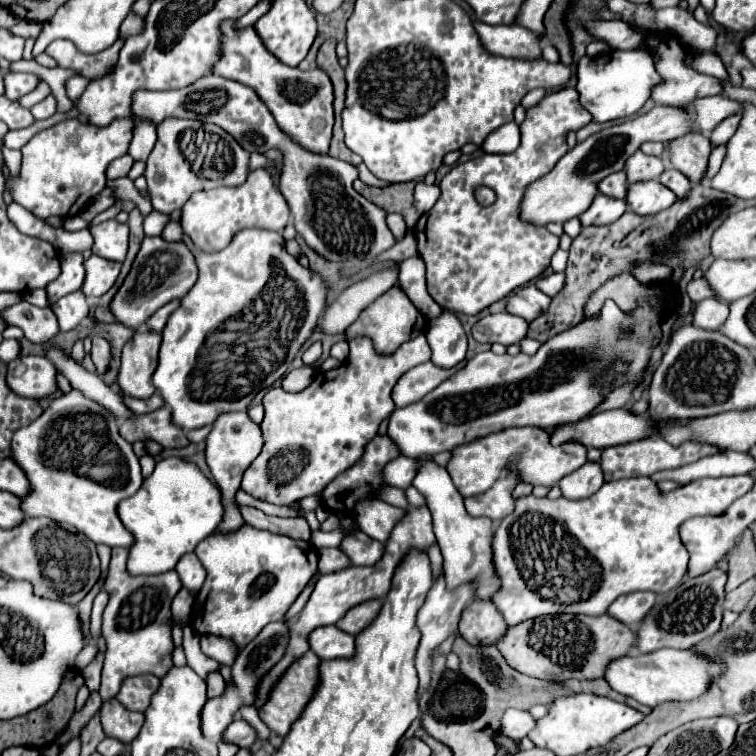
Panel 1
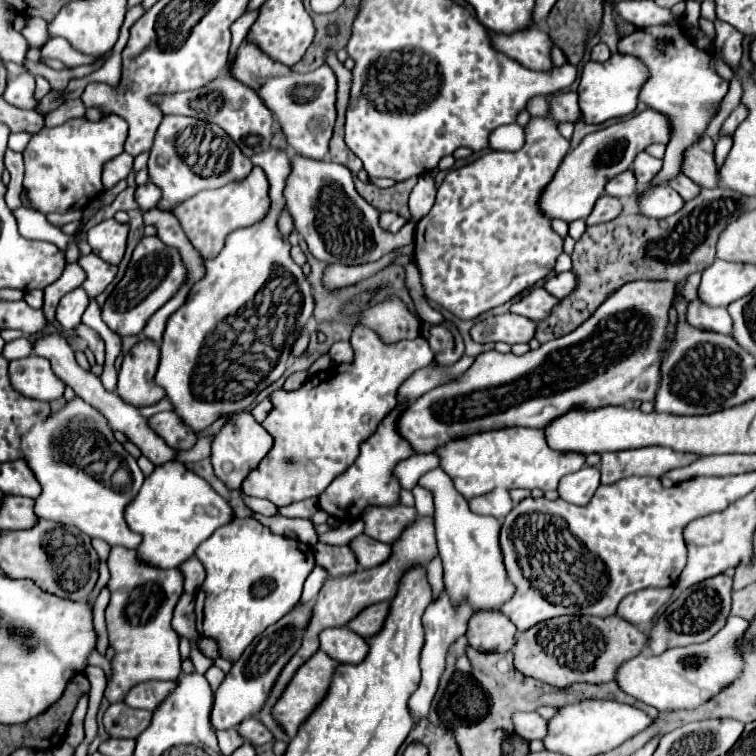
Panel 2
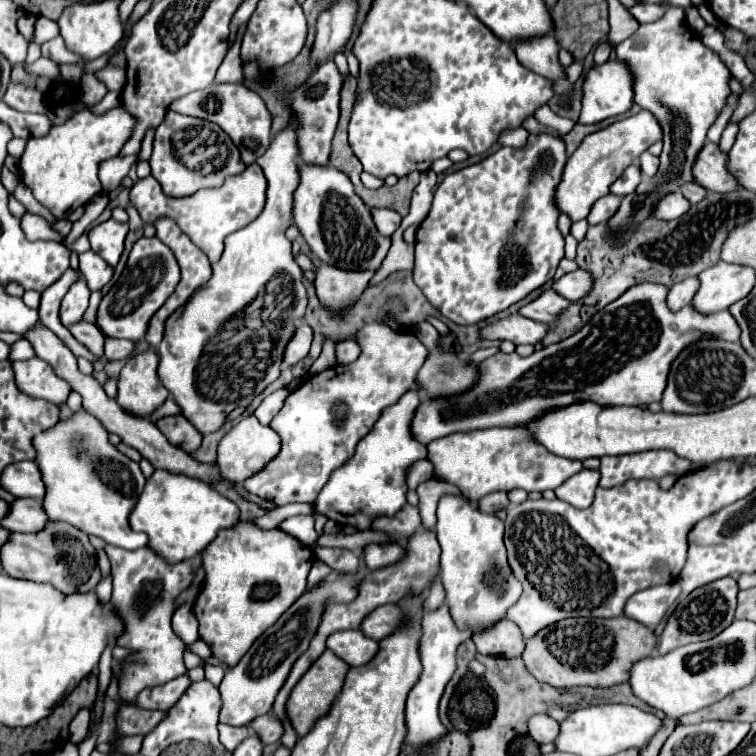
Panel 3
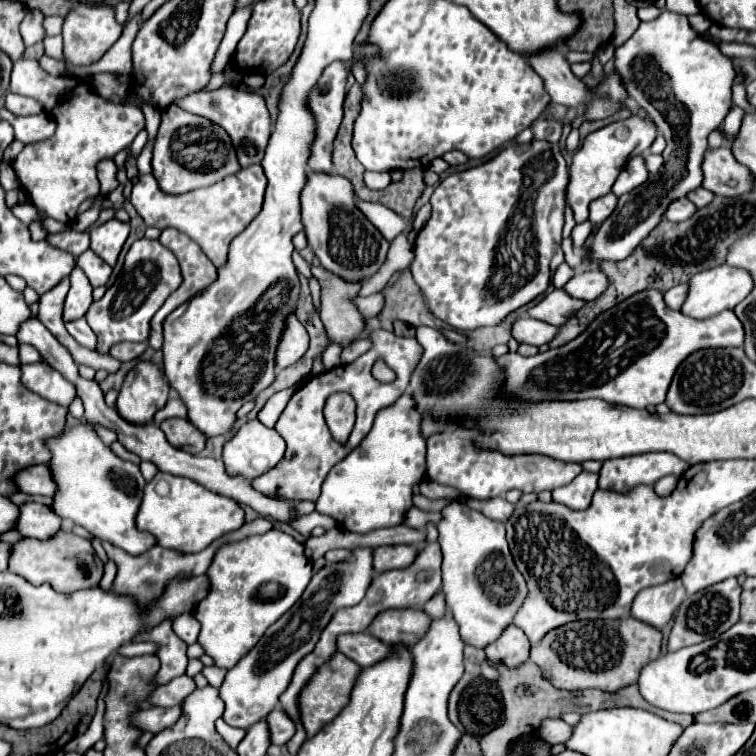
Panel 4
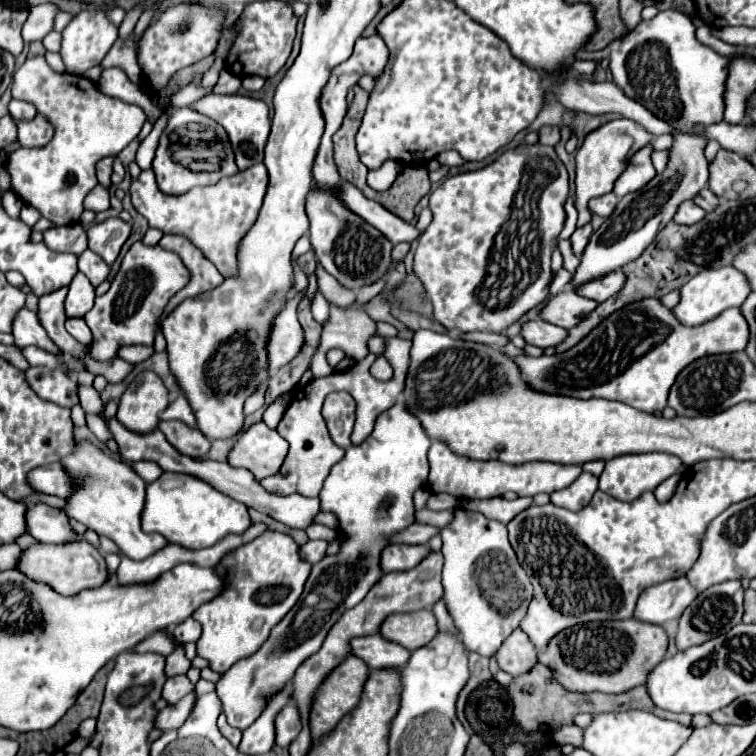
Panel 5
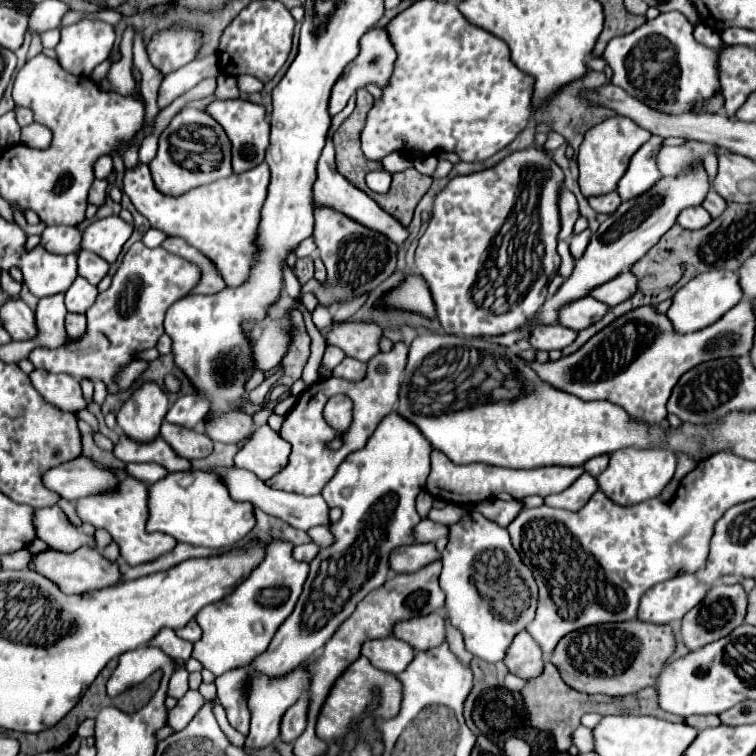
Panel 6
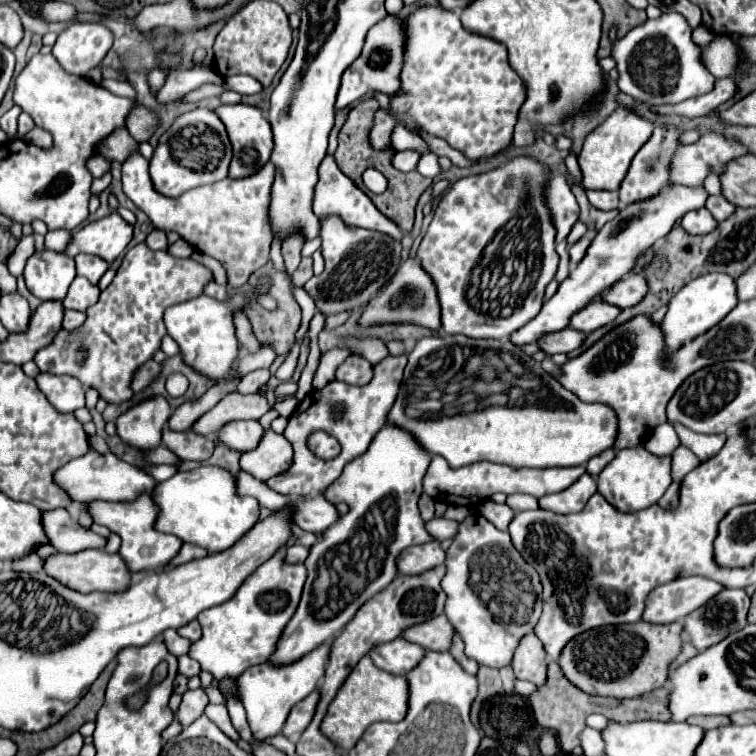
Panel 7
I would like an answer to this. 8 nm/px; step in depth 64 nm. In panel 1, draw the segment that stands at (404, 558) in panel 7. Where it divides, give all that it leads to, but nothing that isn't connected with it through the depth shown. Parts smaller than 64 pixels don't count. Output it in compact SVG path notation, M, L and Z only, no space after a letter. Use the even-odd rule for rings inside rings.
M362 530L346 534L340 548L348 554L348 558L352 560L354 566L376 564L380 560L380 556L384 554L384 544L366 536Z

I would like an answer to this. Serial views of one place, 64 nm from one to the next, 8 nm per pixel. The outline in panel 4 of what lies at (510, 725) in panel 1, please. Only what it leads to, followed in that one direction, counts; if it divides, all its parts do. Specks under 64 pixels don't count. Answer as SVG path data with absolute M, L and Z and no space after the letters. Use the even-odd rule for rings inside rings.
M544 720L542 726L538 728L538 734L548 744L564 744L564 740L572 736L572 726L566 724L564 720Z

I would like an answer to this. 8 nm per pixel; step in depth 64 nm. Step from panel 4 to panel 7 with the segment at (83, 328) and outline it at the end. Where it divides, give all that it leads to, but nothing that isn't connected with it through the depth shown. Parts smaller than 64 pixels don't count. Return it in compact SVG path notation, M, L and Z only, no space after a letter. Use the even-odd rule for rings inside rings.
M64 308L64 322L62 322L64 328L74 330L74 328L78 328L80 324L84 324L84 320L86 320L86 314L84 314L84 312L76 312L76 310Z

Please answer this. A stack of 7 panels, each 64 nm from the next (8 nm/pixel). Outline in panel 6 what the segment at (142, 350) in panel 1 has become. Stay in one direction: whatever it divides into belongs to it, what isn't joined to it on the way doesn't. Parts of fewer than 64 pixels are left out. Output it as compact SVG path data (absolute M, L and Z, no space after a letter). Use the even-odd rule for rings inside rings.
M154 382L144 384L118 410L118 428L130 440L152 442L160 434L160 424L168 412L168 398Z

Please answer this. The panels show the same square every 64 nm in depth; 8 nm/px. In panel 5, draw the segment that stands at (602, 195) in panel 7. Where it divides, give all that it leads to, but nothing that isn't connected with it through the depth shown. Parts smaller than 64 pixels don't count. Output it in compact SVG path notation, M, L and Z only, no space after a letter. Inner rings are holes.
M610 192L610 194L604 194L604 196L600 196L600 198L592 198L592 200L588 202L588 208L590 208L590 212L594 212L594 214L598 214L598 216L608 218L608 216L614 212L616 204L618 204L618 196L616 196L614 192Z

